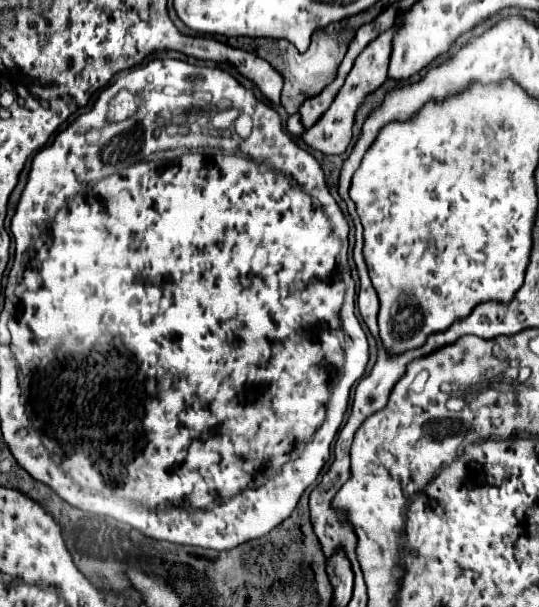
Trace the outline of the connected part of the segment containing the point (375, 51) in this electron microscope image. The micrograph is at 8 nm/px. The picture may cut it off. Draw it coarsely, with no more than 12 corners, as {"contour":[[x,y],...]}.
{"contour":[[397,29],[371,41],[303,141],[341,155],[365,97],[387,81]]}

